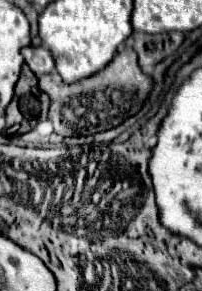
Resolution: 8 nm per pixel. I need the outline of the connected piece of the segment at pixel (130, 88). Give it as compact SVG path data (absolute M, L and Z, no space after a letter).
M122 49L100 73L72 85L64 83L56 71L40 77L40 89L52 99L50 119L54 123L54 131L64 137L94 135L118 127L124 119L136 115L142 109L152 87L154 81L150 75L140 71L138 55L134 49Z

